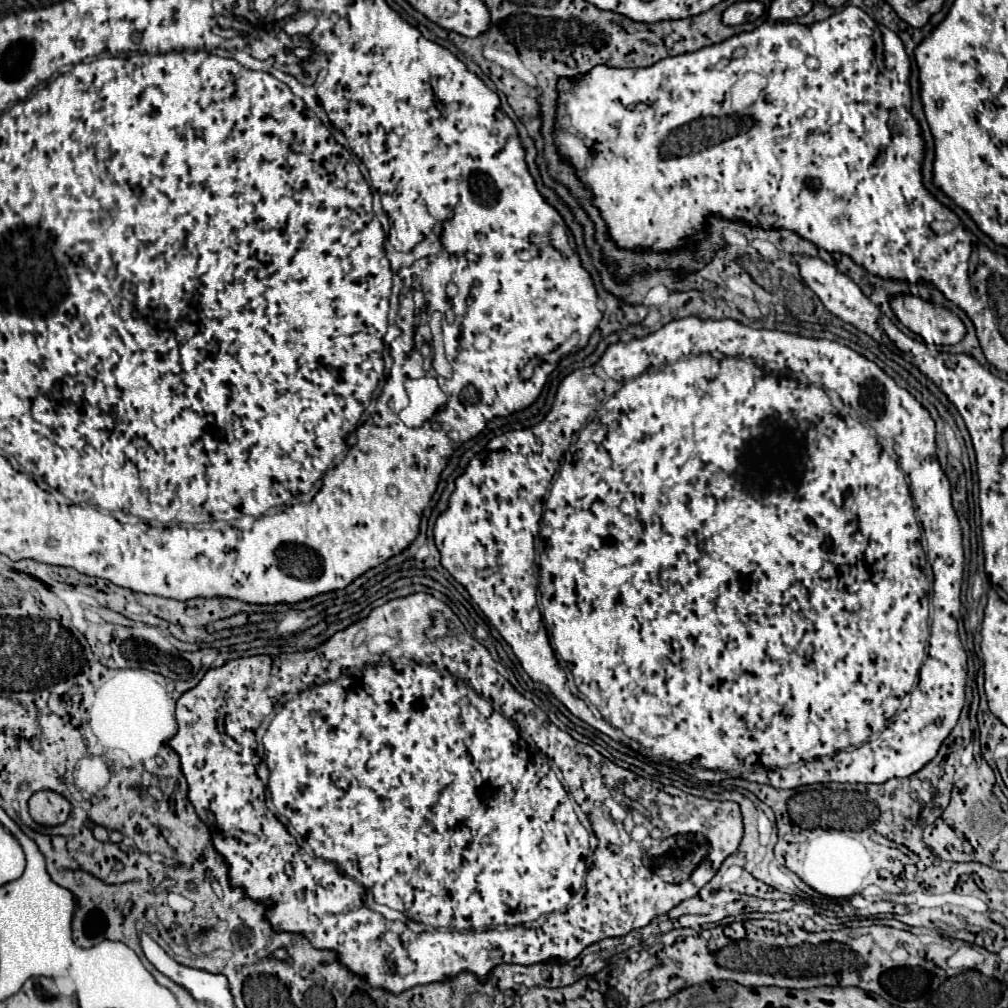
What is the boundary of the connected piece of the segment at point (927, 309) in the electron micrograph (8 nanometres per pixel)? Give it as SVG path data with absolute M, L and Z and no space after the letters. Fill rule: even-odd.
M895 295L895 299L891 299L891 309L905 327L925 341L931 337L935 345L955 345L967 333L963 321L951 309L935 307L919 295Z

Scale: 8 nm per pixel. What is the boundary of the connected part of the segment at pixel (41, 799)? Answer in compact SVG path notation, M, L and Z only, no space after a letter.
M37 791L35 795L31 795L29 799L29 813L31 817L47 827L55 827L67 821L71 811L71 805L65 797L61 797L55 791Z

